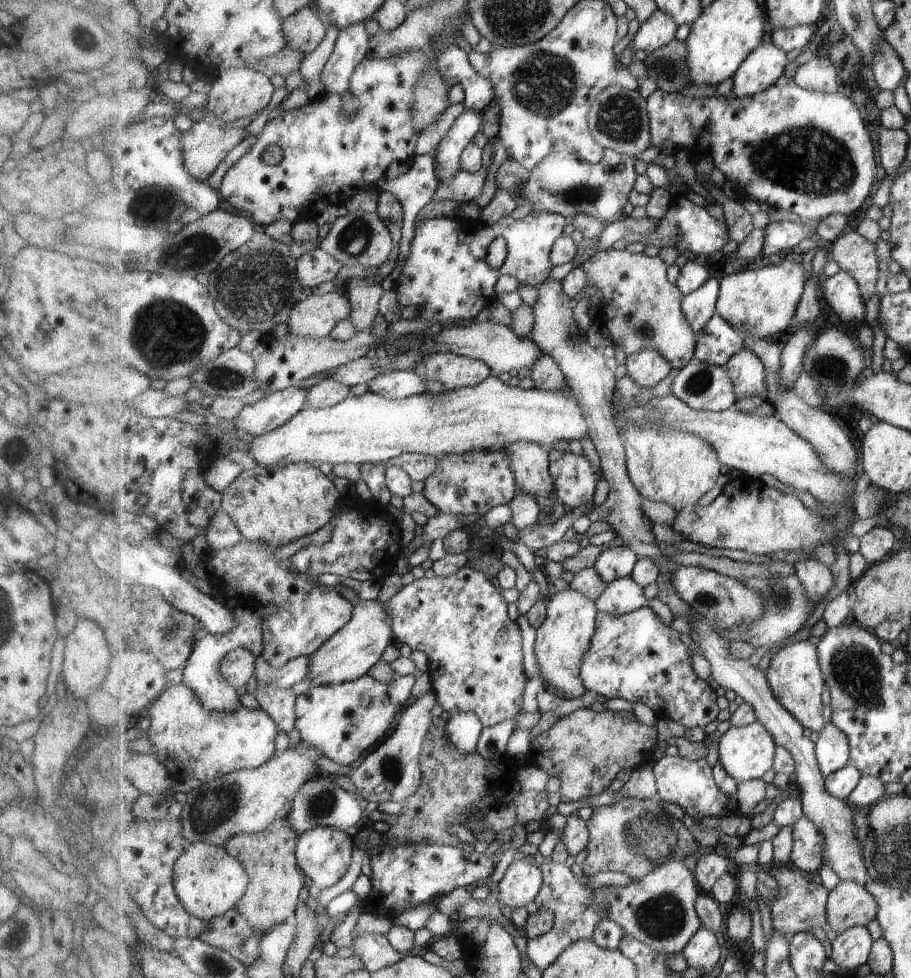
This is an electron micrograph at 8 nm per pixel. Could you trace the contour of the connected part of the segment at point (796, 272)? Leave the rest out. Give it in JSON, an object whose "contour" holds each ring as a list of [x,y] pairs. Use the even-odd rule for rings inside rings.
{"contour":[[[788,256],[780,265],[727,275],[720,280],[716,312],[744,335],[758,339],[787,332],[807,288],[807,281],[805,268],[795,256]]]}

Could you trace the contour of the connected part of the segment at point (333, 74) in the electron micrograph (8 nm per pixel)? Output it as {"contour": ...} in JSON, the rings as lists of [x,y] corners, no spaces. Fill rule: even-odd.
{"contour":[[[365,22],[339,32],[333,52],[320,74],[320,80],[327,92],[343,97],[353,95],[350,78],[359,63],[370,54],[370,39],[365,30]]]}

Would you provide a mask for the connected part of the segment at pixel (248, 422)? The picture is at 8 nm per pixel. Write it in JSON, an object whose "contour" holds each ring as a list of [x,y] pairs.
{"contour":[[[300,386],[267,394],[263,399],[253,405],[247,405],[242,410],[233,420],[234,428],[239,428],[254,437],[277,430],[307,406],[307,395],[308,390]]]}

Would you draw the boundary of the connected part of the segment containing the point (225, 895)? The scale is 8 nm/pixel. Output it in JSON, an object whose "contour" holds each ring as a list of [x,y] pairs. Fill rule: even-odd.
{"contour":[[[203,841],[188,844],[174,867],[175,887],[184,907],[204,921],[212,921],[238,906],[248,892],[249,875],[237,857],[211,843]]]}

